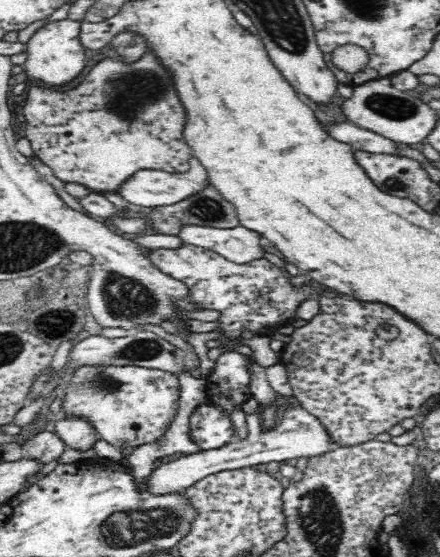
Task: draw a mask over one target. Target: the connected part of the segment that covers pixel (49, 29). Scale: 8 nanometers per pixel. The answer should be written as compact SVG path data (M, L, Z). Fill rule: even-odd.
M69 17L59 21L49 21L37 29L27 41L25 52L27 59L23 66L26 73L37 81L55 87L71 83L83 71L85 55L89 57L89 52L80 40L80 21L73 21Z

